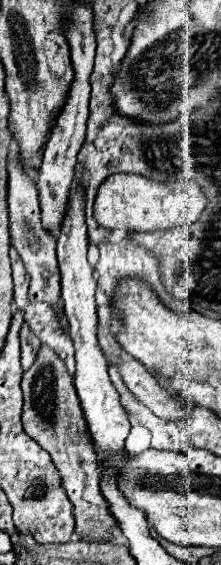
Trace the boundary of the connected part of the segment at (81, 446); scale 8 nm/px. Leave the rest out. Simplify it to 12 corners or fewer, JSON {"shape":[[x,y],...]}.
{"shape":[[42,345],[22,375],[24,431],[50,453],[76,535],[114,541],[74,379]]}

